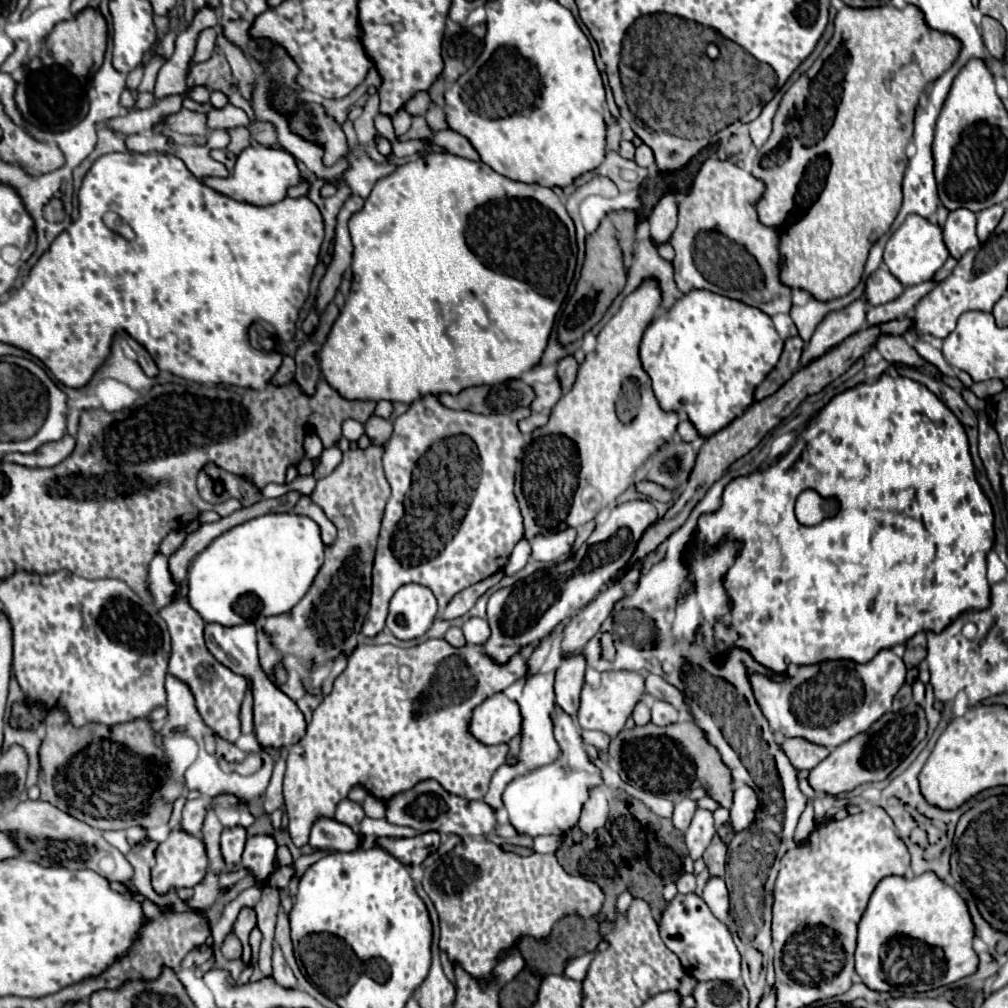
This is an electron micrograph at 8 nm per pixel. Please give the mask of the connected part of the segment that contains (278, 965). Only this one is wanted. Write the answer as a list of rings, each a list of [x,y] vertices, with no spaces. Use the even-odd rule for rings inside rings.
[[[274,948],[272,968],[274,968],[274,980],[276,980],[282,988],[298,988],[298,982],[296,982],[292,970],[288,968],[288,964],[286,964],[286,960],[282,958],[282,952],[280,952],[278,948]]]

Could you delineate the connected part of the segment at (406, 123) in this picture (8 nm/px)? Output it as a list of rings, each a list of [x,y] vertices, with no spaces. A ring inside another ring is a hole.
[[[402,108],[396,116],[392,116],[392,122],[394,122],[394,130],[396,130],[396,136],[402,136],[408,128],[410,128],[410,114]]]

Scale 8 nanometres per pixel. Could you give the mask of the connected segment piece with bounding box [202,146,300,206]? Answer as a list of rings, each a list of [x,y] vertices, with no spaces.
[[[250,146],[238,155],[236,170],[228,178],[202,178],[202,182],[220,194],[232,196],[234,200],[266,206],[266,204],[280,202],[290,186],[300,184],[300,174],[294,158],[288,152]]]

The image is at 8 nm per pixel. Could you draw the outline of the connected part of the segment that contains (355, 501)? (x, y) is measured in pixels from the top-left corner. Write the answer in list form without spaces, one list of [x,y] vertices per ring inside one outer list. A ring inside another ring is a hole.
[[[372,444],[366,450],[348,450],[330,476],[318,480],[310,498],[326,512],[338,528],[338,538],[326,548],[326,560],[306,596],[284,616],[270,616],[262,630],[282,656],[294,656],[306,670],[316,670],[342,654],[352,630],[362,630],[370,608],[372,562],[380,534],[384,506],[390,498],[390,484],[382,468],[384,446]]]

